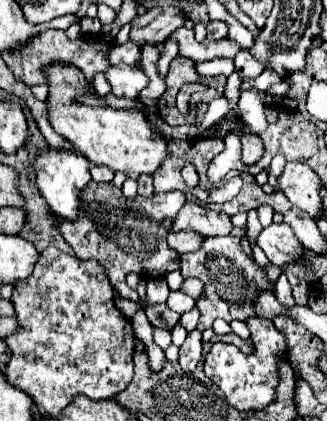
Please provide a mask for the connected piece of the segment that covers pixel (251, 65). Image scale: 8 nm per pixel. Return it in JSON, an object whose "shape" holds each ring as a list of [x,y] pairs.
{"shape":[[[241,49],[235,57],[235,69],[239,71],[239,75],[243,79],[253,79],[257,75],[261,75],[261,71],[265,69],[261,61],[255,61],[255,57],[247,51],[247,49]]]}

